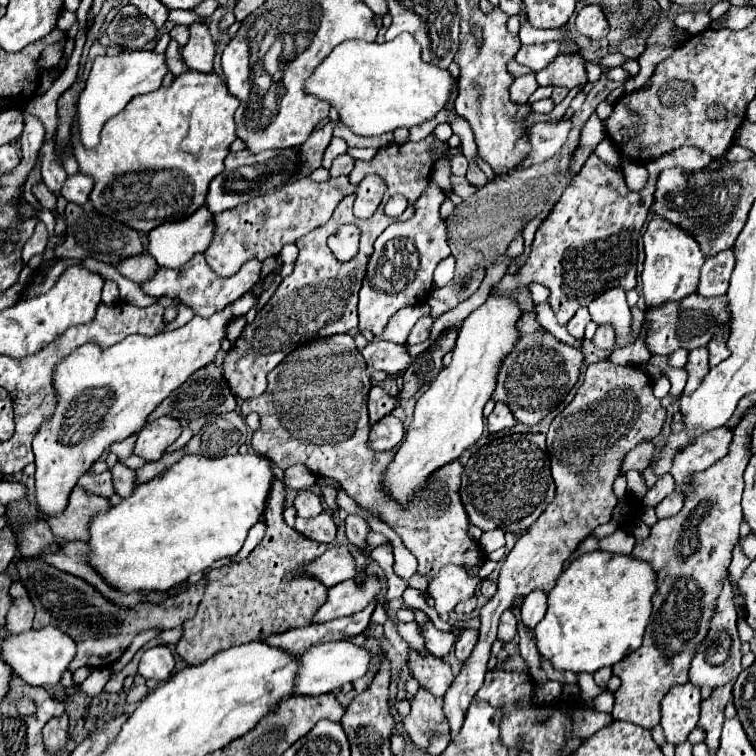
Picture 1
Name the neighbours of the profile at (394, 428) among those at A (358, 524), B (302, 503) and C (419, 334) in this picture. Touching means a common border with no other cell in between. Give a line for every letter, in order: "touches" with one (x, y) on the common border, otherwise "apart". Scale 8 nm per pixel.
A: apart
B: apart
C: apart

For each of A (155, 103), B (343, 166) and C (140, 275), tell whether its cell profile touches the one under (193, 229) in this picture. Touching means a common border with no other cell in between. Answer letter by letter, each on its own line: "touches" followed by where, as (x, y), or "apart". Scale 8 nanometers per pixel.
A: touches (176, 220)
B: apart
C: touches (152, 258)

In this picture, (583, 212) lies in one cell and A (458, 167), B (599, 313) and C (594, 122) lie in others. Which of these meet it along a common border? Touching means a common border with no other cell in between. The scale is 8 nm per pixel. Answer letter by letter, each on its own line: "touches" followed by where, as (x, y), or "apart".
A: apart
B: touches (607, 291)
C: touches (584, 163)

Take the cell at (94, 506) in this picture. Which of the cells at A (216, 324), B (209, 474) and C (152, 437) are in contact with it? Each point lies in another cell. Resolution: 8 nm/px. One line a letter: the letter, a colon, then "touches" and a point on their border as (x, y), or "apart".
A: touches (66, 506)
B: touches (92, 520)
C: apart

